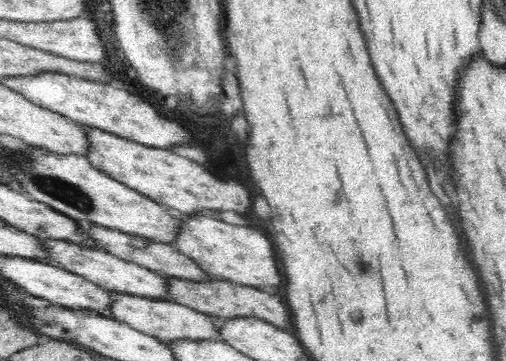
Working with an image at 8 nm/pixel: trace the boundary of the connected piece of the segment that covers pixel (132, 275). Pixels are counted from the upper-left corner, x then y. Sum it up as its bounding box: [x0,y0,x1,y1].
[42,238,168,298]

